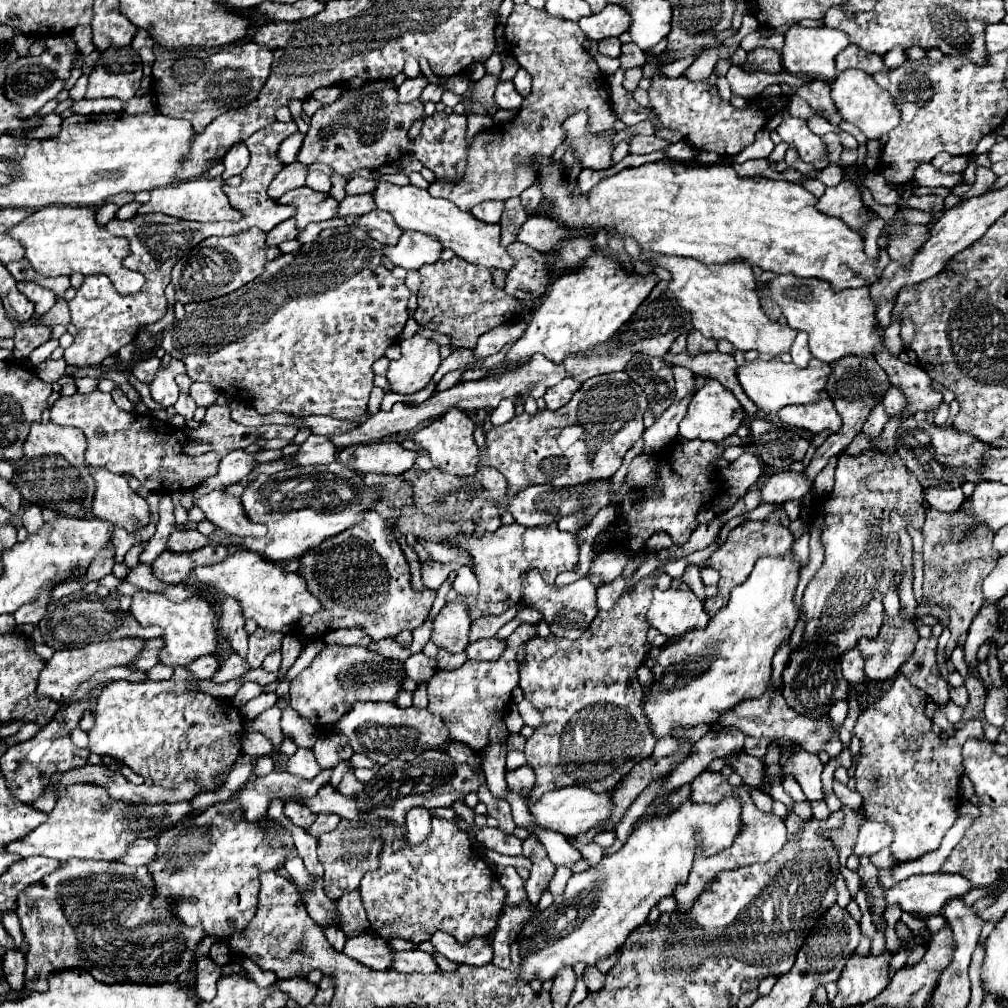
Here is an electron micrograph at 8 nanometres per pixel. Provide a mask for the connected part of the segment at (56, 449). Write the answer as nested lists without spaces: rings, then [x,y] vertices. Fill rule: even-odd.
[[[53,421],[31,425],[23,445],[23,457],[13,463],[15,475],[11,481],[31,505],[51,509],[65,517],[89,517],[95,485],[85,469],[85,449],[87,441],[77,427],[61,427]]]

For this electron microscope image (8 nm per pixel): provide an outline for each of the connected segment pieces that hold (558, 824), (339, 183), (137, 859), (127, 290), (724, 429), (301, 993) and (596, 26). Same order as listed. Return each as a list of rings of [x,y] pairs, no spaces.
[[[563,787],[563,789],[553,789],[553,791],[545,793],[545,797],[541,797],[539,801],[531,803],[529,815],[533,817],[537,827],[551,829],[551,831],[571,837],[571,835],[583,833],[589,827],[597,825],[599,821],[607,819],[609,805],[611,805],[611,791],[599,795],[599,793],[593,793],[591,789],[585,789],[585,787]]]
[[[333,175],[331,177],[331,181],[333,181],[333,187],[331,187],[331,191],[329,191],[329,195],[335,199],[335,201],[343,201],[343,197],[345,197],[345,179],[341,177],[341,175]]]
[[[139,839],[133,845],[129,845],[129,853],[125,853],[125,857],[121,857],[121,863],[145,865],[151,859],[155,859],[155,853],[157,853],[157,845],[153,839]]]
[[[45,207],[39,211],[33,211],[29,219],[21,221],[13,229],[7,231],[9,237],[19,241],[25,249],[25,259],[31,263],[31,267],[45,277],[57,277],[57,275],[93,275],[103,273],[111,279],[115,289],[121,295],[135,293],[141,283],[143,275],[129,271],[123,267],[123,259],[129,253],[127,241],[117,239],[105,231],[105,227],[99,227],[95,223],[95,209],[91,207]]]
[[[707,381],[691,399],[687,415],[683,417],[681,425],[679,425],[679,437],[683,439],[701,439],[701,441],[713,441],[719,443],[725,437],[733,435],[737,431],[737,427],[743,423],[745,419],[745,411],[739,405],[739,401],[735,399],[735,395],[725,389],[719,381]]]
[[[287,979],[287,981],[277,981],[277,987],[289,995],[299,1007],[307,1007],[317,991],[317,985],[309,985],[305,979]]]
[[[607,5],[603,11],[593,13],[589,17],[583,17],[579,21],[581,31],[587,35],[587,39],[601,41],[607,37],[619,37],[629,29],[629,15],[623,7]]]

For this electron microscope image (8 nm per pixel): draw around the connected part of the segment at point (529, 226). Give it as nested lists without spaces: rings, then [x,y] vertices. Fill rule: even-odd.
[[[531,215],[517,233],[517,241],[541,253],[559,247],[559,243],[569,237],[571,235],[557,221],[553,221],[551,217],[543,217],[543,215]]]

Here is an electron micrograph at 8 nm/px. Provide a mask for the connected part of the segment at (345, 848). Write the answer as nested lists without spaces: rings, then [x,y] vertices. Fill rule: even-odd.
[[[341,819],[339,827],[333,833],[325,833],[319,837],[319,861],[325,867],[323,873],[323,889],[327,893],[327,897],[331,901],[335,901],[337,897],[359,889],[359,881],[367,871],[377,869],[379,865],[379,855],[381,851],[381,839],[377,833],[373,833],[371,829],[365,829],[365,823],[359,821],[347,821]],[[369,831],[369,835],[367,835]]]

